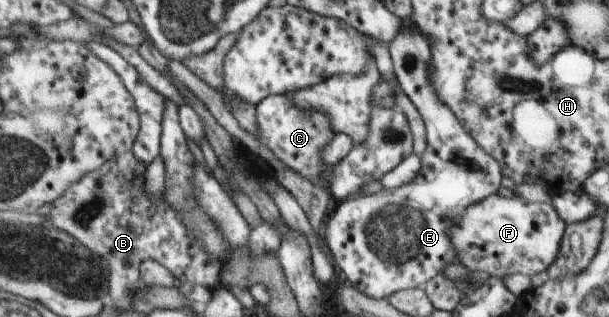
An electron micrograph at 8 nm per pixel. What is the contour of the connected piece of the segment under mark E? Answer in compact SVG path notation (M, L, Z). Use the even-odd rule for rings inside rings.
M410 19L403 20L403 30L387 44L387 49L391 58L392 70L395 76L395 80L400 88L400 90L410 99L410 102L416 107L416 110L420 113L421 119L423 120L425 126L425 135L427 140L427 145L425 151L419 156L420 165L419 176L414 177L406 186L398 187L395 189L382 189L379 193L364 194L360 192L354 197L349 197L344 199L342 202L337 202L337 206L334 209L332 216L327 217L322 228L323 239L325 240L328 250L332 253L333 263L336 268L346 276L346 280L352 284L352 287L358 289L362 294L375 299L386 299L391 294L399 292L399 290L411 289L414 287L422 287L425 281L430 280L433 276L438 273L442 273L443 269L448 265L456 262L458 260L458 252L456 252L454 246L450 239L451 226L455 225L458 216L462 214L463 210L468 206L471 206L475 202L482 201L483 198L490 196L496 192L501 191L500 178L502 178L502 168L499 163L495 161L487 152L485 152L479 143L475 141L463 129L462 123L455 117L455 114L446 106L440 99L439 95L435 93L435 87L432 86L431 78L429 75L429 65L431 64L432 55L431 49L426 42L425 38L418 32L411 28L412 22Z

